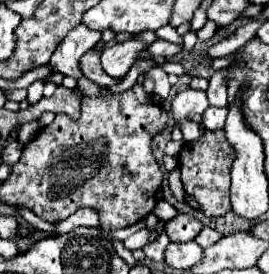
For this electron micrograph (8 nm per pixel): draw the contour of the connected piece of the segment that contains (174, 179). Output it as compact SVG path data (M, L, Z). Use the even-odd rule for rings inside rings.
M175 169L175 171L171 171L171 173L169 173L169 187L171 187L171 191L173 191L175 199L177 199L179 203L185 203L185 201L183 201L183 195L185 195L185 191L183 191L183 183L181 183L179 169Z

